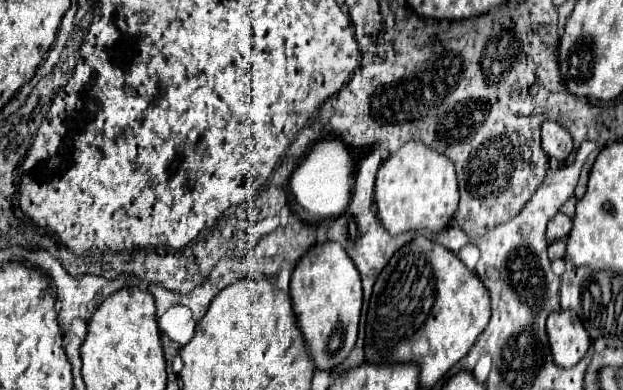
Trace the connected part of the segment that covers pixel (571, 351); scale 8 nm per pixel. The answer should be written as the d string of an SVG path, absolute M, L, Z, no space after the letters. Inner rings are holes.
M571 310L551 312L547 318L547 334L551 340L555 364L563 368L573 368L579 364L591 346L587 330Z

